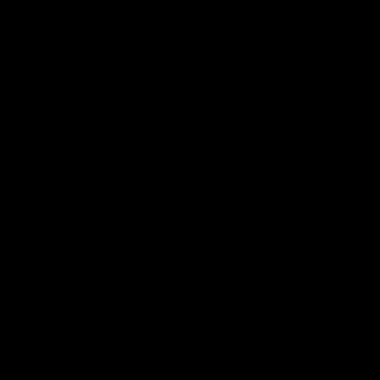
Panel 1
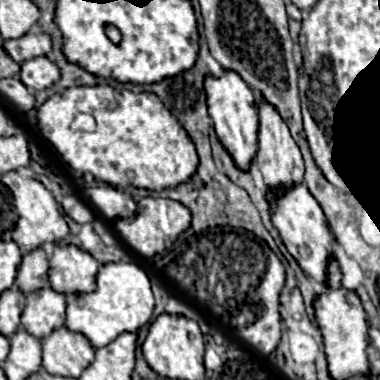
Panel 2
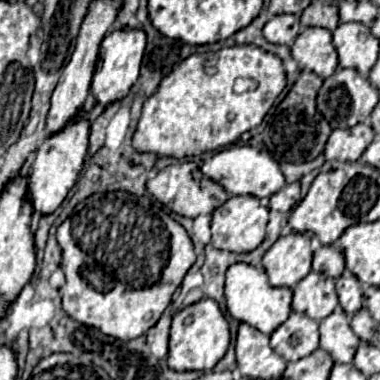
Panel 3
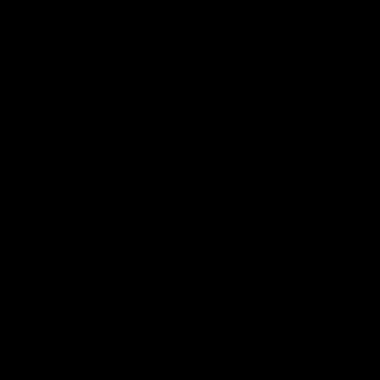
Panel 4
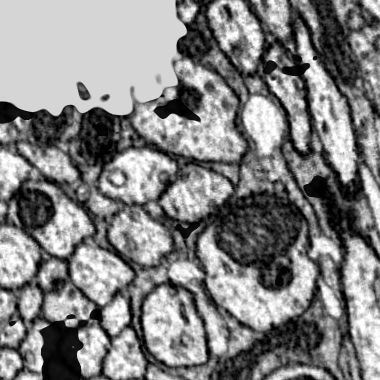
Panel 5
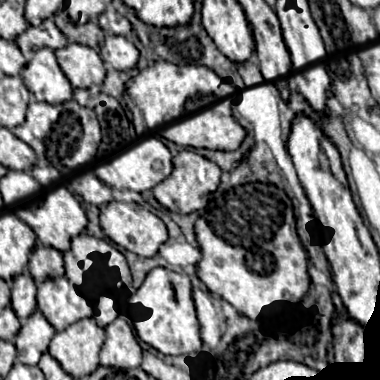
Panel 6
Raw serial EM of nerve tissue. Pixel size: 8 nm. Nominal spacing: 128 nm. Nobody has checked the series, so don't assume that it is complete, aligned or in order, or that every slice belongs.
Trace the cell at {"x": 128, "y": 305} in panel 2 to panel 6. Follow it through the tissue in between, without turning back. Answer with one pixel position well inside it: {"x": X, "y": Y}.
{"x": 107, "y": 308}

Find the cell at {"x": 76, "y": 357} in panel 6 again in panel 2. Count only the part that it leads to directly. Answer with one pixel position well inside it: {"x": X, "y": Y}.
{"x": 65, "y": 353}

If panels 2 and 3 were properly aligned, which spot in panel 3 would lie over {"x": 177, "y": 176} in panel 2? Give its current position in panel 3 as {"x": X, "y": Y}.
{"x": 159, "y": 142}

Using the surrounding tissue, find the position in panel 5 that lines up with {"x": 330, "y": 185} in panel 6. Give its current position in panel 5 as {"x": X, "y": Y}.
{"x": 338, "y": 201}

